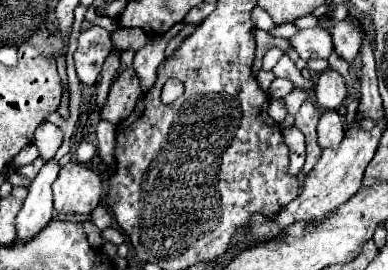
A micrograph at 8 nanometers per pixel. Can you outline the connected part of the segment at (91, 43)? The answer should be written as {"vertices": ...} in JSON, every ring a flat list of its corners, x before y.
{"vertices":[[93,26,79,36,79,48,75,52,75,68,81,84,93,86,99,80,105,58,111,52,109,32,101,26]]}

